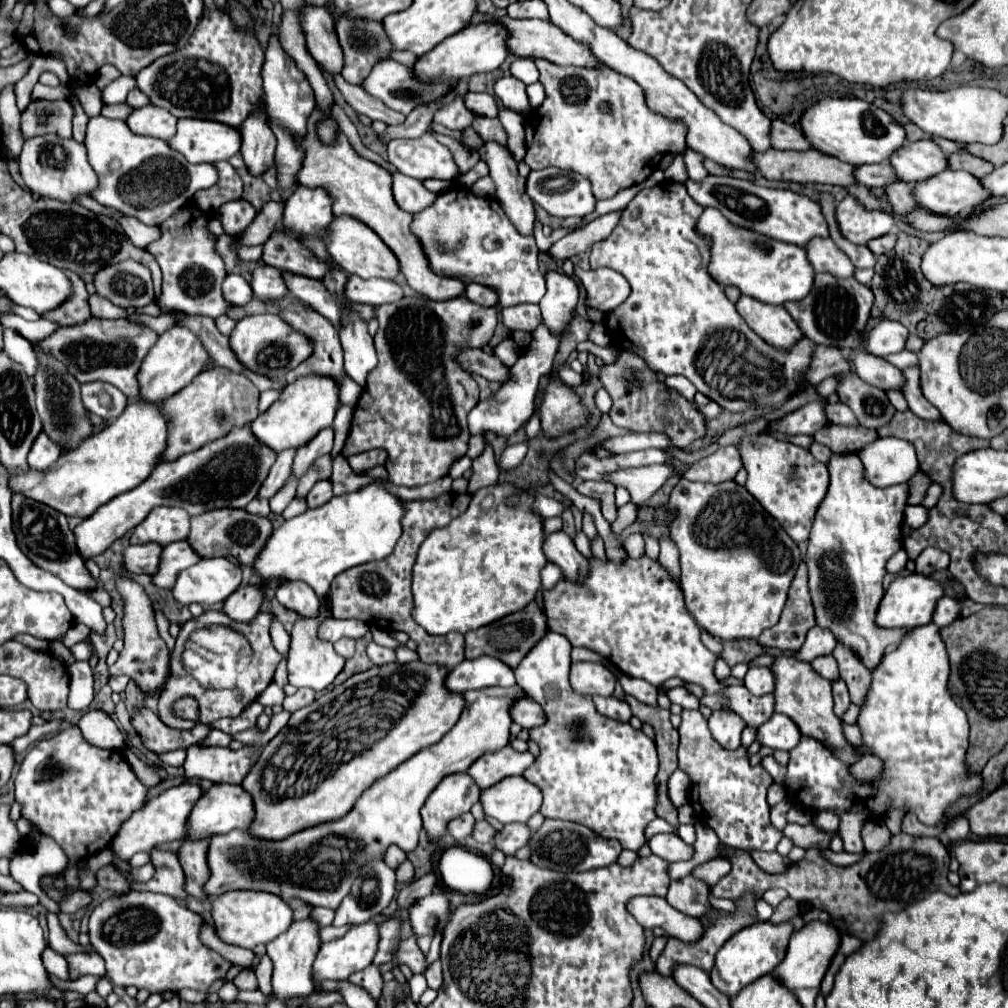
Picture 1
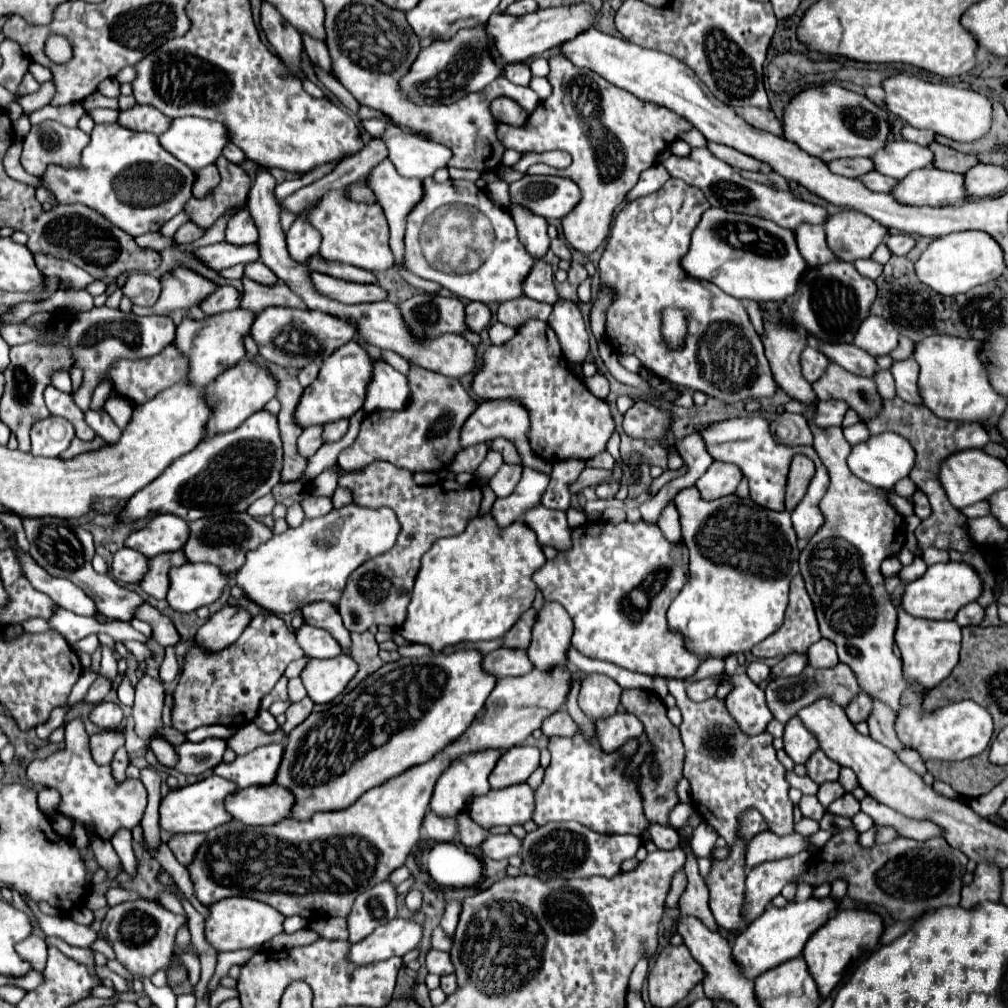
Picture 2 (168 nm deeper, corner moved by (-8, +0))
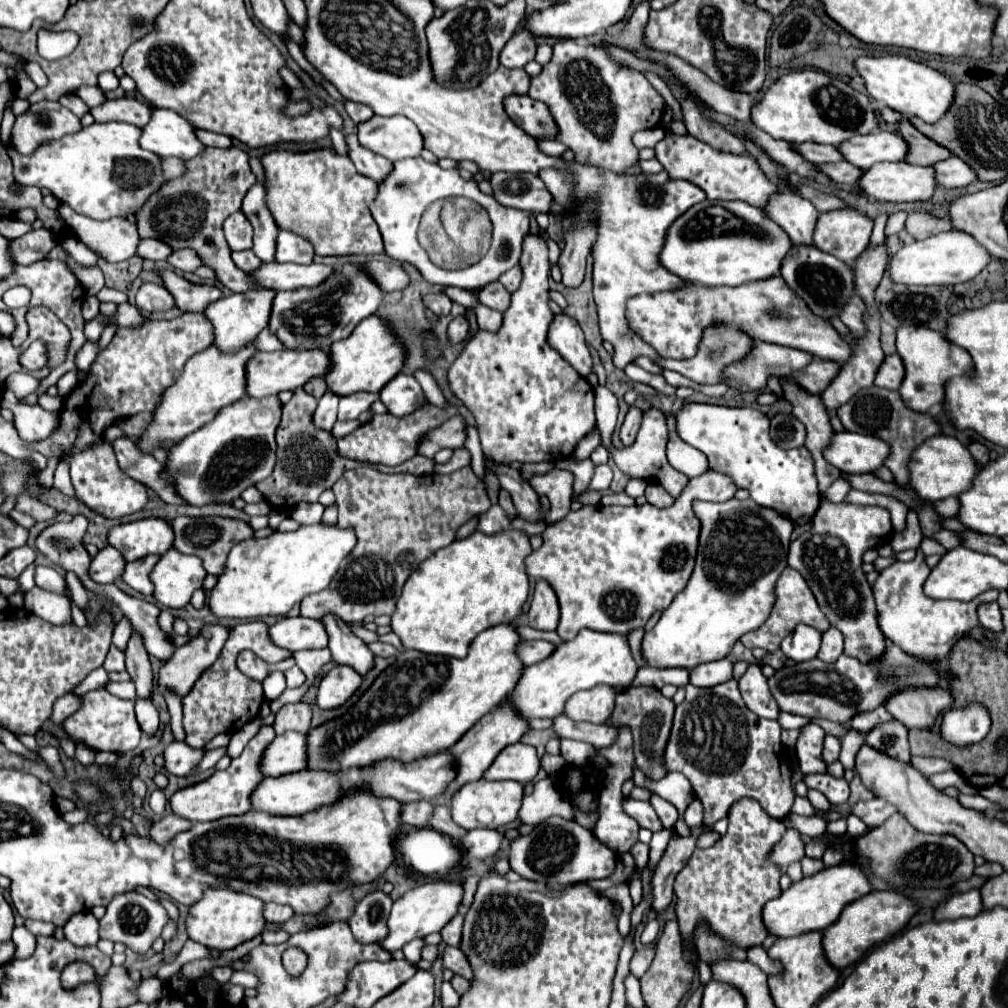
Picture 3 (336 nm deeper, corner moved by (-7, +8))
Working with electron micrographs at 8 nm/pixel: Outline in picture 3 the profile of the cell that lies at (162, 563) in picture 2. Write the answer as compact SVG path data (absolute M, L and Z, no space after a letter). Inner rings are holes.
M157 555L153 557L143 557L141 561L133 561L133 563L127 563L125 565L125 571L123 571L123 581L143 593L143 595L151 595L153 593L153 585L149 585L149 569L153 569L153 565L157 563Z

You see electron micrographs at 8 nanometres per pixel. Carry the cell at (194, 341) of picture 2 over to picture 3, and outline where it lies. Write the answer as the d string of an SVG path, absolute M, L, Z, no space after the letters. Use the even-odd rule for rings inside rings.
M249 289L247 293L233 293L229 297L221 297L209 309L205 309L205 315L213 323L215 329L215 343L221 351L237 351L245 347L247 343L255 341L255 337L269 325L271 305L277 291L271 289Z

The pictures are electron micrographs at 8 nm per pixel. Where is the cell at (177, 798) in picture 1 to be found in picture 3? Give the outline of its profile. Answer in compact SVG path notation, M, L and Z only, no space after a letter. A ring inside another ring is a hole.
M261 725L259 733L247 743L247 747L243 749L243 753L231 761L231 765L225 771L215 771L209 779L179 789L173 797L171 797L171 809L173 813L177 813L179 817L185 817L189 821L215 821L221 817L229 817L229 815L245 815L247 811L251 811L251 793L255 791L255 787L265 779L265 775L261 773L261 759L263 753L267 749L267 745L275 739L275 731L271 725Z

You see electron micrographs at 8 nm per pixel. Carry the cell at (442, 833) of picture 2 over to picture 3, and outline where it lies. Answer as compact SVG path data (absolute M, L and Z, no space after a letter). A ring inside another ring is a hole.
M415 801L415 803L401 805L403 827L411 827L411 829L429 827L429 809L433 809L429 801Z

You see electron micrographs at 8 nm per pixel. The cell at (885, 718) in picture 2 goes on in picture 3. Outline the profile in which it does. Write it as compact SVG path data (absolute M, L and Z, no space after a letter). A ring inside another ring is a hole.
M891 721L889 725L877 725L877 729L873 729L873 733L865 737L865 743L903 763L909 763L911 759L907 729L899 721Z

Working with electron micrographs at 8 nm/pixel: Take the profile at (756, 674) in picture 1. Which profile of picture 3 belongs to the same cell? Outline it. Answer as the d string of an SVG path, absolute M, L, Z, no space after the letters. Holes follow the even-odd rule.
M797 625L793 633L789 633L783 643L781 651L793 661L809 661L817 655L821 645L821 631L809 625Z

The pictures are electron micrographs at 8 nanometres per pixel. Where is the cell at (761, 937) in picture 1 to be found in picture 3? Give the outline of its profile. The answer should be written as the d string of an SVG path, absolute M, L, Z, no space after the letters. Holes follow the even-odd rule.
M857 863L825 867L819 873L803 877L801 881L793 883L777 899L769 901L763 909L763 921L765 921L765 927L769 929L769 933L777 935L777 937L791 937L791 935L797 935L803 931L825 929L839 919L845 905L857 901L859 897L867 895L869 891L871 891L871 883Z

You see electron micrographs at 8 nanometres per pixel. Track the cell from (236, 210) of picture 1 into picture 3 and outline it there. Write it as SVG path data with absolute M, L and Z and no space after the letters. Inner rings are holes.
M241 211L233 213L233 217L229 217L225 221L223 229L225 229L225 239L227 239L227 245L229 245L231 251L251 249L251 245L253 245L253 227Z

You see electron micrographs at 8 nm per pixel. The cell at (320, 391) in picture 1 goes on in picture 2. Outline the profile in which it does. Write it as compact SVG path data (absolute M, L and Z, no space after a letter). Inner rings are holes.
M350 341L340 349L336 349L322 363L320 375L314 379L314 383L304 389L294 411L294 423L298 427L310 427L310 425L326 425L340 419L350 419L362 407L366 385L370 381L370 371L372 371L372 359L356 341Z

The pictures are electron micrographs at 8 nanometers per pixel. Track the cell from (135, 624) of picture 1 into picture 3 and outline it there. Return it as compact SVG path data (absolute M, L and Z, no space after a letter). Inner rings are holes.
M67 693L63 697L59 697L55 703L53 703L53 713L51 713L51 723L55 725L61 725L69 715L73 715L77 711L77 705L79 705L79 697L75 697L73 693Z

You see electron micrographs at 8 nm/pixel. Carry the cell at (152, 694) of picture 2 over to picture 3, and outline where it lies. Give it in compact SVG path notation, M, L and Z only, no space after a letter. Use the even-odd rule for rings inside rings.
M133 631L127 643L125 663L127 663L127 673L133 677L133 683L137 687L137 697L149 697L149 691L153 687L153 673L151 673L149 655L137 631Z

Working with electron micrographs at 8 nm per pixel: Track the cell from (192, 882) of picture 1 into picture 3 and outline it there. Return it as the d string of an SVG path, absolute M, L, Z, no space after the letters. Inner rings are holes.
M165 815L161 817L159 821L153 821L151 823L151 829L149 829L149 835L153 841L165 845L167 841L171 841L177 833L181 833L183 829L189 829L191 823L185 821L183 817L177 817L177 815Z

